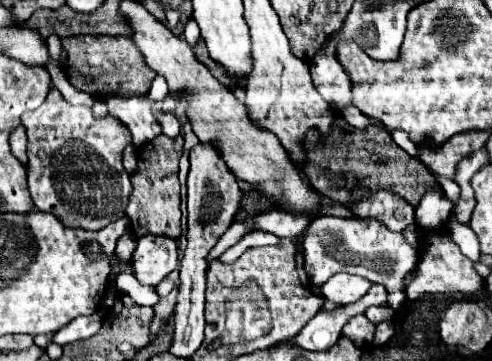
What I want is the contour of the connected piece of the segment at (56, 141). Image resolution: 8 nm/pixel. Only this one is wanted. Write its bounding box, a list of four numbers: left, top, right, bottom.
[21,87,131,231]

